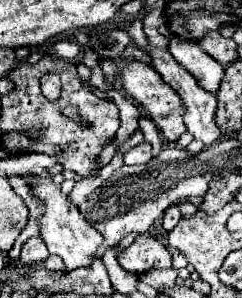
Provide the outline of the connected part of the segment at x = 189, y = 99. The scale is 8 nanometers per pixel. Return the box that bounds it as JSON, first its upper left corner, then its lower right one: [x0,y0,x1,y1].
[149,45,221,147]

